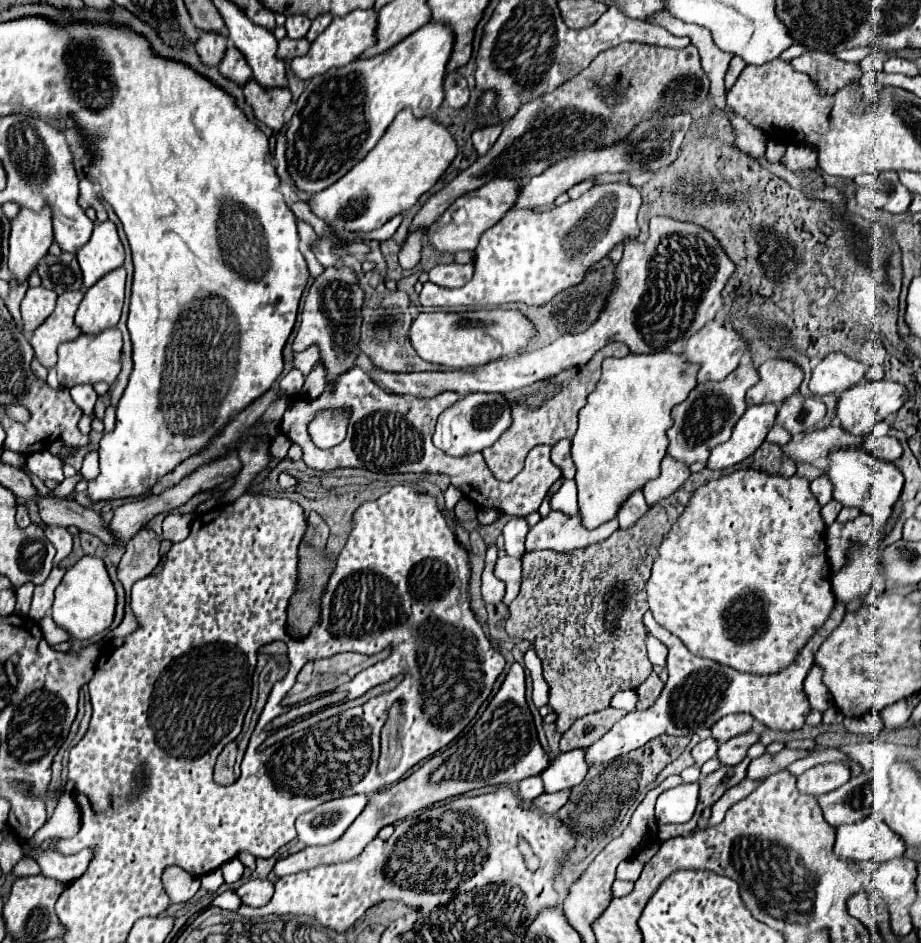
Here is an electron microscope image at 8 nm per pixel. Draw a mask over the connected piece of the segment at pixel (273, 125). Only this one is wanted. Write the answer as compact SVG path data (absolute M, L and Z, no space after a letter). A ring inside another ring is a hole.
M250 79L244 85L244 97L252 105L256 119L266 123L270 129L278 131L284 125L284 111L290 105L288 89L264 89L256 79Z

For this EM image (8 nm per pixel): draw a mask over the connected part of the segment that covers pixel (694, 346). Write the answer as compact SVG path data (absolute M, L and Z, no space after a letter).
M716 321L704 325L694 333L684 347L684 357L692 365L700 365L698 383L724 381L736 367L740 357L748 351L744 339Z

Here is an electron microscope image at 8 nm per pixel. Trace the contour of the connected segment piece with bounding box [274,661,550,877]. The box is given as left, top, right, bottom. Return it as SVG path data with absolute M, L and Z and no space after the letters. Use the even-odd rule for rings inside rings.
M514 661L506 673L504 683L500 685L494 699L488 703L482 717L472 725L472 729L464 737L456 741L454 747L436 753L432 759L420 765L412 775L400 779L398 783L392 783L390 789L386 787L374 793L364 813L360 813L360 817L350 825L348 833L344 833L344 837L340 837L338 841L324 847L306 847L294 855L276 861L274 875L284 877L318 865L334 865L350 861L362 853L362 849L378 835L382 827L404 821L406 817L414 815L418 809L426 809L438 801L444 801L446 797L456 797L470 789L486 785L518 783L526 777L540 775L548 767L550 757L540 747L530 717L532 713L524 701L524 669L518 661Z

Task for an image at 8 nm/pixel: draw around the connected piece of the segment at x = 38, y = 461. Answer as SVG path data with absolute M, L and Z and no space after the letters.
M32 453L28 457L28 469L38 475L42 481L46 479L56 479L62 483L62 459L50 453Z

